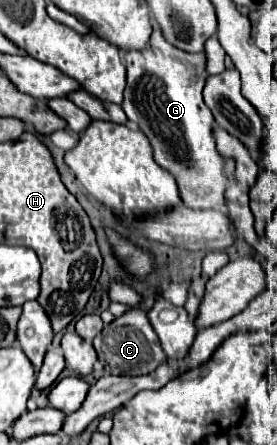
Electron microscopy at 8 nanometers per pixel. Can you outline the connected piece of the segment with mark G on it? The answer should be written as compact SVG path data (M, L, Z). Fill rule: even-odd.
M154 23L150 35L150 49L146 51L126 51L124 53L128 77L124 89L122 109L130 121L134 121L140 131L148 137L154 161L174 175L182 203L190 209L216 209L224 205L224 191L230 185L230 179L224 173L224 159L214 143L214 117L206 103L202 101L202 89L206 85L206 53L186 53L166 43L160 27Z

